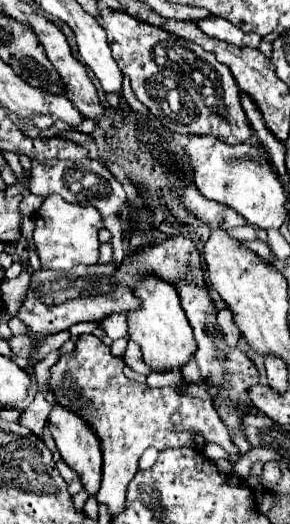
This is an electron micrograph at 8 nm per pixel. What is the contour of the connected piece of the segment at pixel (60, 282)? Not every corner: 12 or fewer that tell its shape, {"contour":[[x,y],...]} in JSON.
{"contour":[[164,236],[114,262],[38,270],[30,336],[128,314],[148,274],[178,290],[194,360],[242,432],[254,362],[216,326],[202,254]]}

